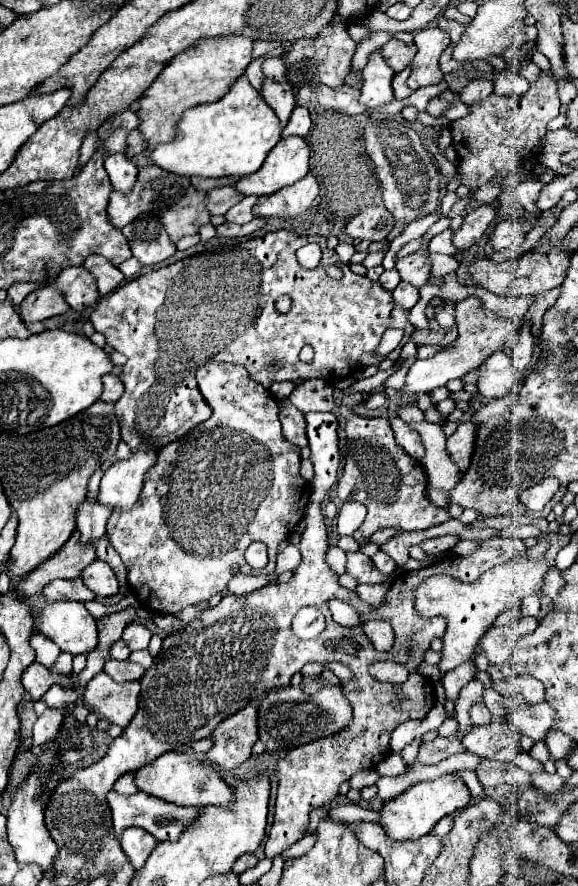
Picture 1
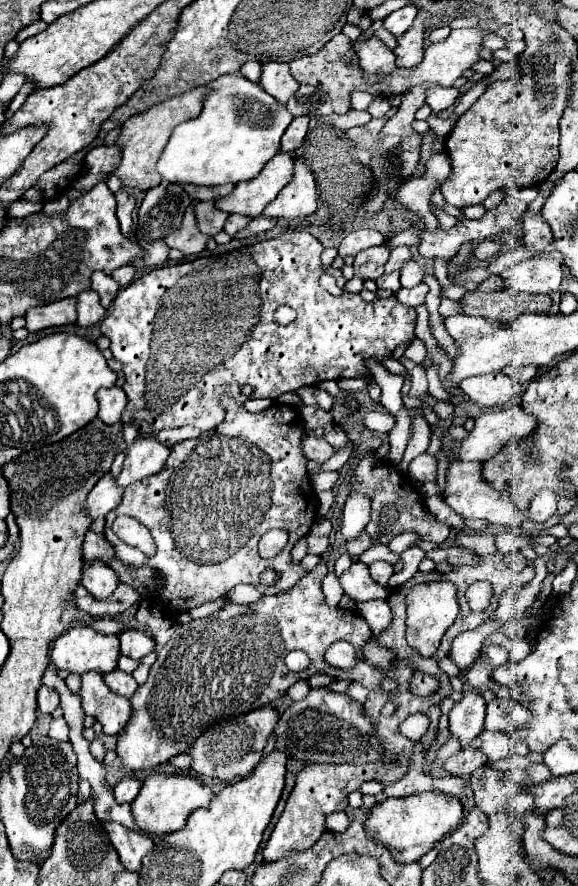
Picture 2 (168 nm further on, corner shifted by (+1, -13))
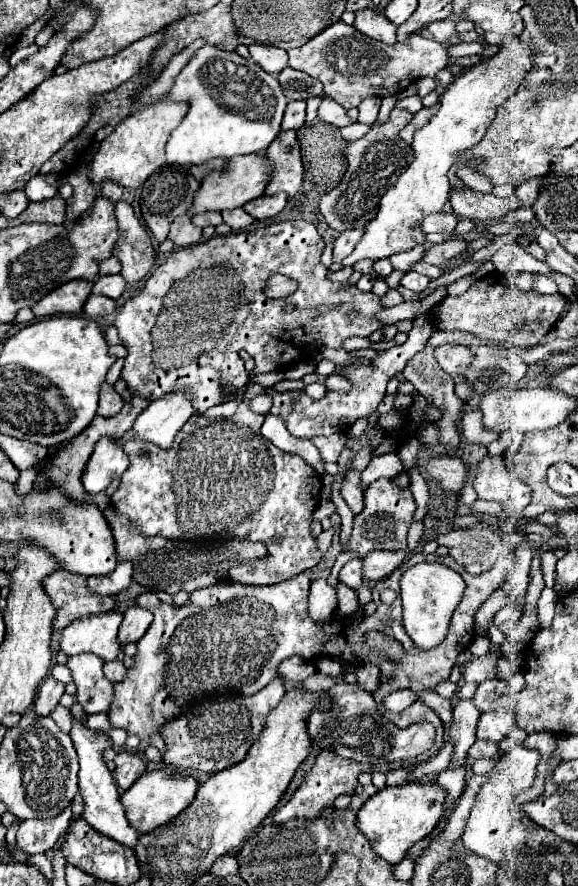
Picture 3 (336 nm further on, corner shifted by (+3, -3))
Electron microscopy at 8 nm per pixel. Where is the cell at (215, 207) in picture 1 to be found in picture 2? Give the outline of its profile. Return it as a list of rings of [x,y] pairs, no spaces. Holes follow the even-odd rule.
[[[196,202],[194,206],[194,214],[196,214],[196,224],[198,224],[198,230],[206,236],[214,236],[222,230],[228,214],[226,212],[220,212],[214,202]]]

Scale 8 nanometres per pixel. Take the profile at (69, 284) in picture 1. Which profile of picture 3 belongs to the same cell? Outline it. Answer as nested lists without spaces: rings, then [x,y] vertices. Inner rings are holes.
[[[90,294],[86,304],[84,304],[84,314],[90,318],[98,318],[98,316],[108,316],[116,310],[116,300],[106,298],[106,296],[96,296]]]

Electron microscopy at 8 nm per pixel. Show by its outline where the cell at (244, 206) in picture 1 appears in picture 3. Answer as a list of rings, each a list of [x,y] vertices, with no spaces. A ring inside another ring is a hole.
[[[242,208],[224,210],[224,212],[222,212],[222,218],[224,218],[224,222],[226,222],[234,232],[238,232],[238,230],[242,230],[242,228],[246,228],[248,224],[252,224],[252,222],[254,222],[254,218],[252,218],[252,216],[248,216]]]

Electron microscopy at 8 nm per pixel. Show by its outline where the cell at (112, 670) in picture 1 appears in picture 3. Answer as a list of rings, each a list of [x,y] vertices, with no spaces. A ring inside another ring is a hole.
[[[112,660],[112,662],[106,662],[104,664],[104,676],[110,680],[110,682],[122,682],[126,678],[126,666],[120,662],[120,660]]]

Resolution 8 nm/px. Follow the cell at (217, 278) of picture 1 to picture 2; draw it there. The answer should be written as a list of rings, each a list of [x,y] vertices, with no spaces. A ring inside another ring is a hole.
[[[304,230],[284,232],[272,240],[256,242],[228,254],[162,266],[120,290],[100,328],[110,338],[110,350],[122,362],[122,372],[128,380],[122,386],[128,396],[122,422],[134,422],[140,434],[156,436],[174,446],[174,442],[196,438],[224,420],[226,410],[218,404],[218,396],[224,392],[230,392],[242,404],[248,400],[242,394],[246,385],[254,388],[253,397],[278,398],[284,392],[294,392],[324,380],[360,378],[370,374],[364,366],[366,358],[376,356],[382,360],[398,344],[414,340],[414,308],[398,304],[394,296],[364,302],[358,294],[348,292],[342,272],[332,266],[326,268],[320,262],[322,250],[324,246]],[[324,272],[338,280],[342,288],[340,296],[332,296],[320,288],[318,280]],[[280,304],[288,304],[298,312],[298,318],[290,326],[278,326],[274,322],[274,310]]]

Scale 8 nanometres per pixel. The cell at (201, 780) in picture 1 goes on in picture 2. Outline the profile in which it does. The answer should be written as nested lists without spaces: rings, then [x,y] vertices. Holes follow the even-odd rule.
[[[150,774],[132,802],[132,816],[140,830],[162,836],[184,828],[188,816],[196,808],[206,808],[212,798],[214,798],[212,790],[202,782],[198,782],[196,778],[180,776],[180,774]]]

